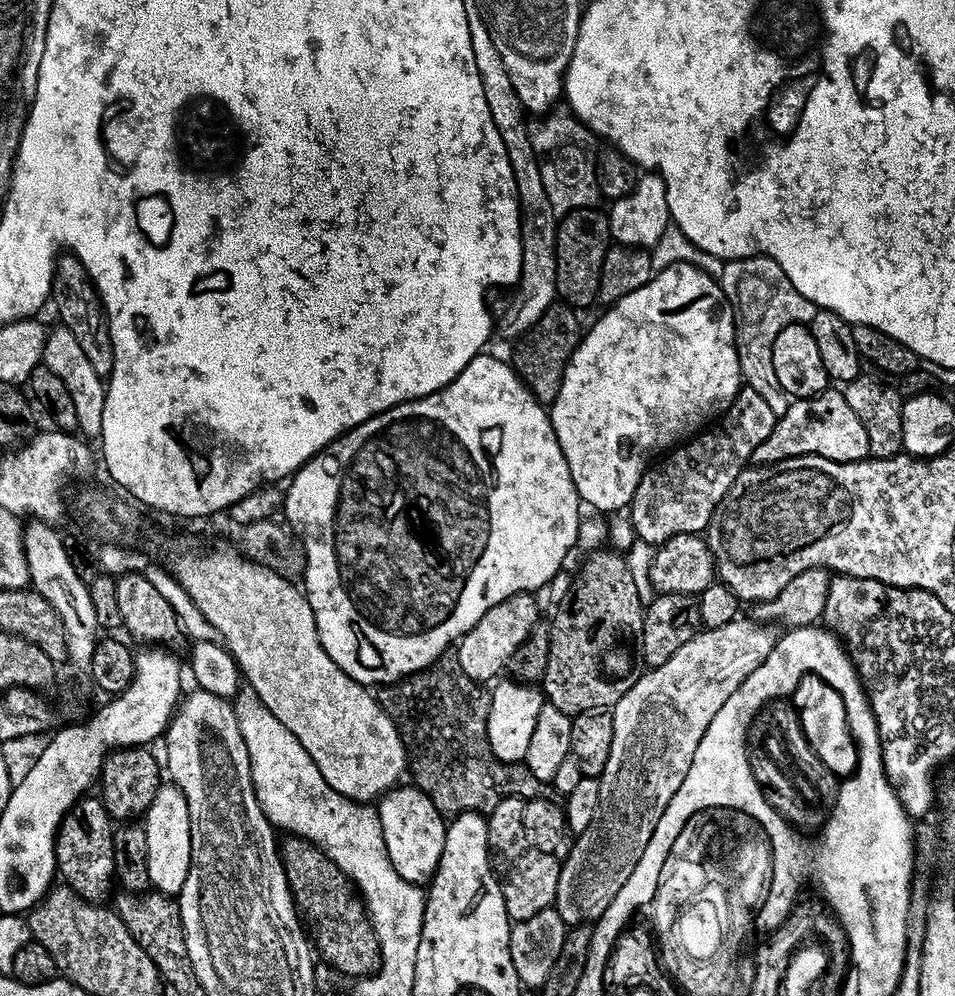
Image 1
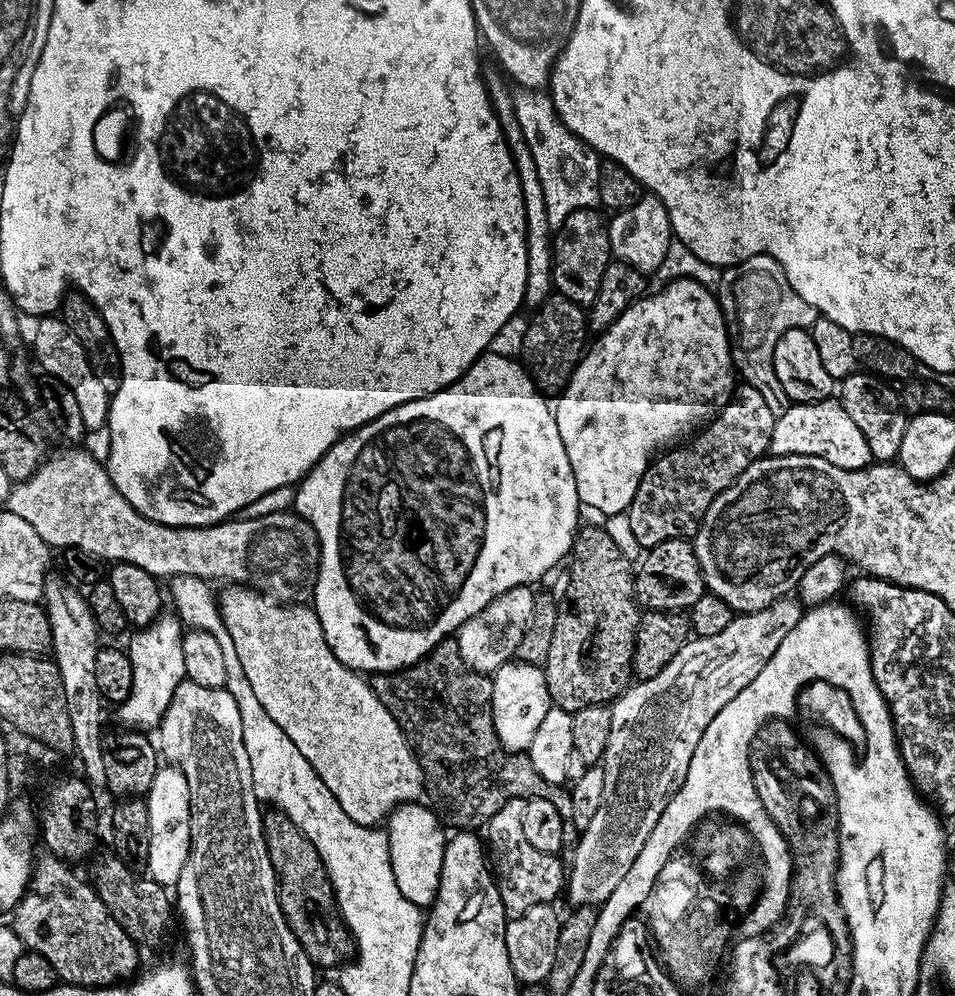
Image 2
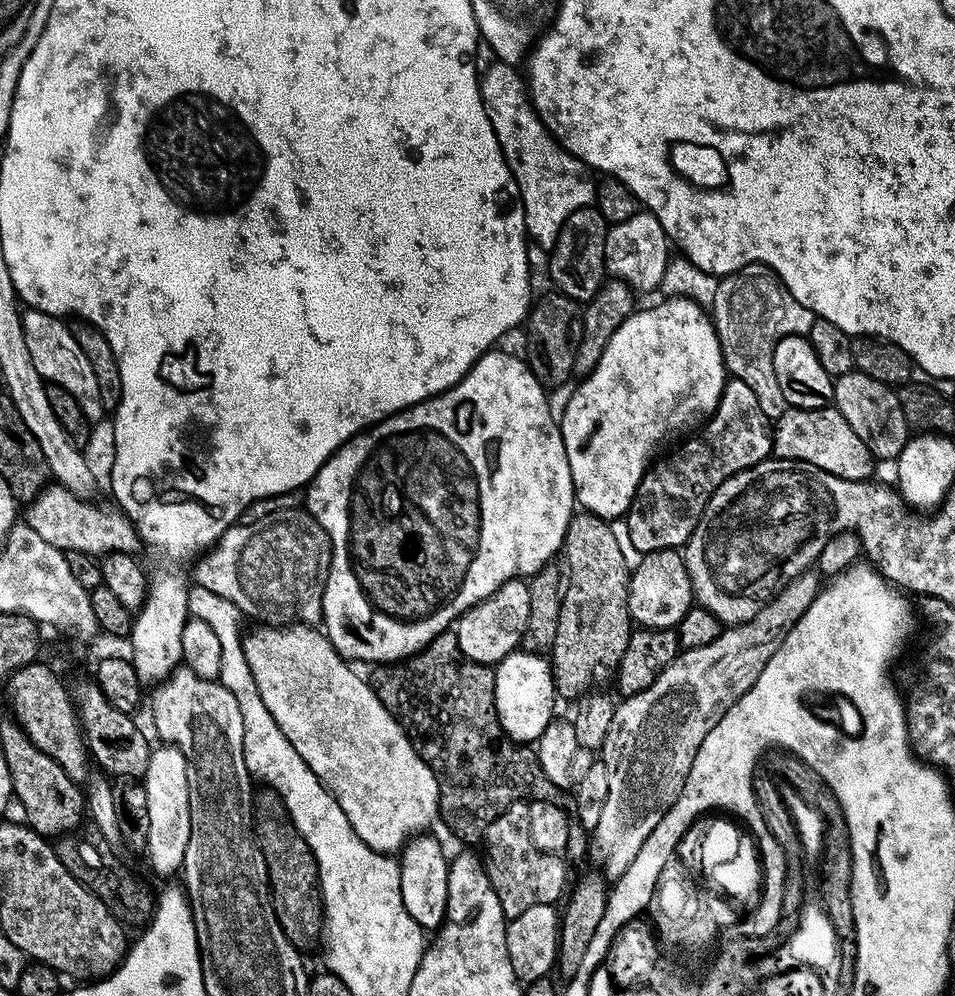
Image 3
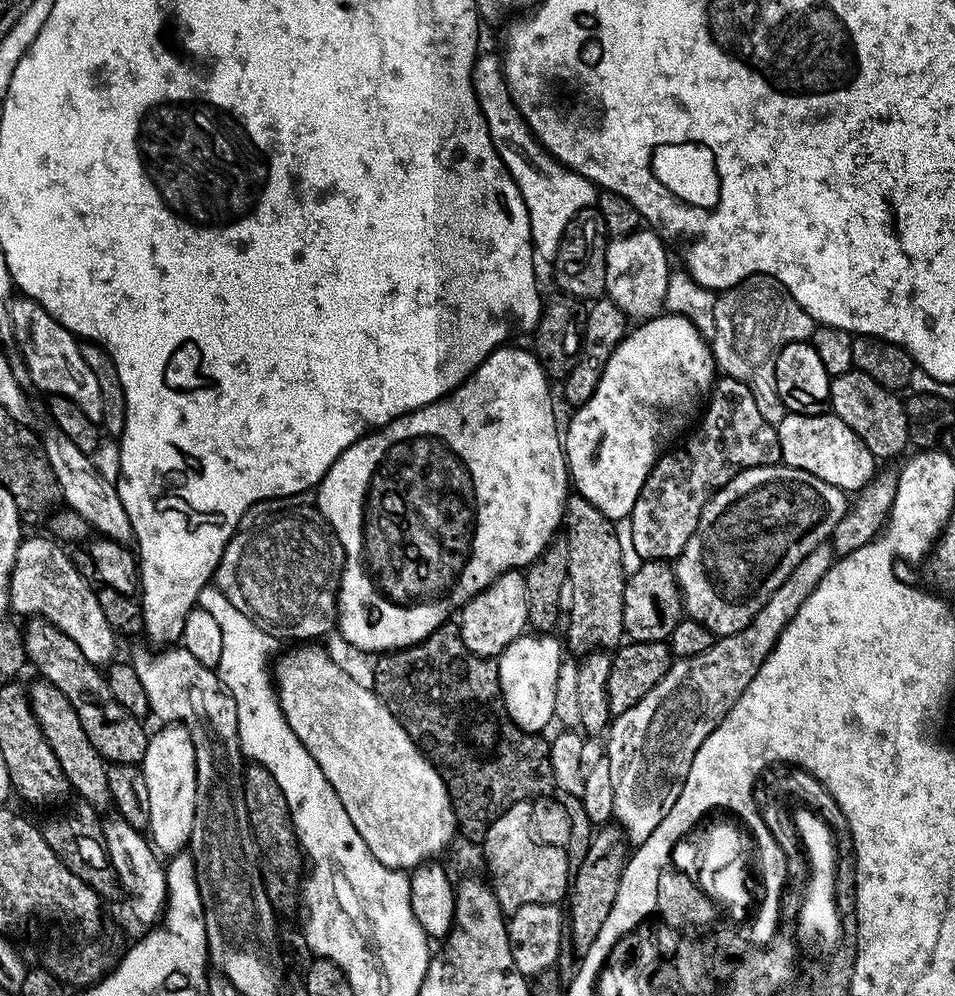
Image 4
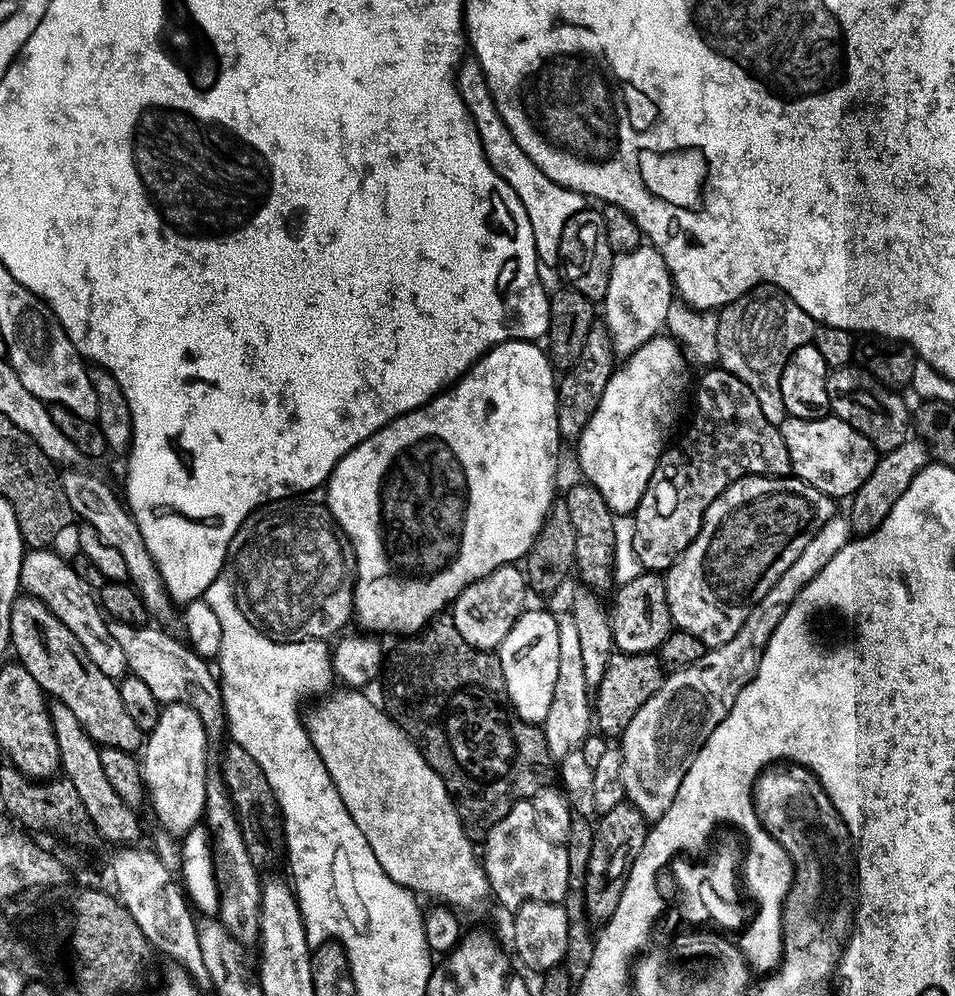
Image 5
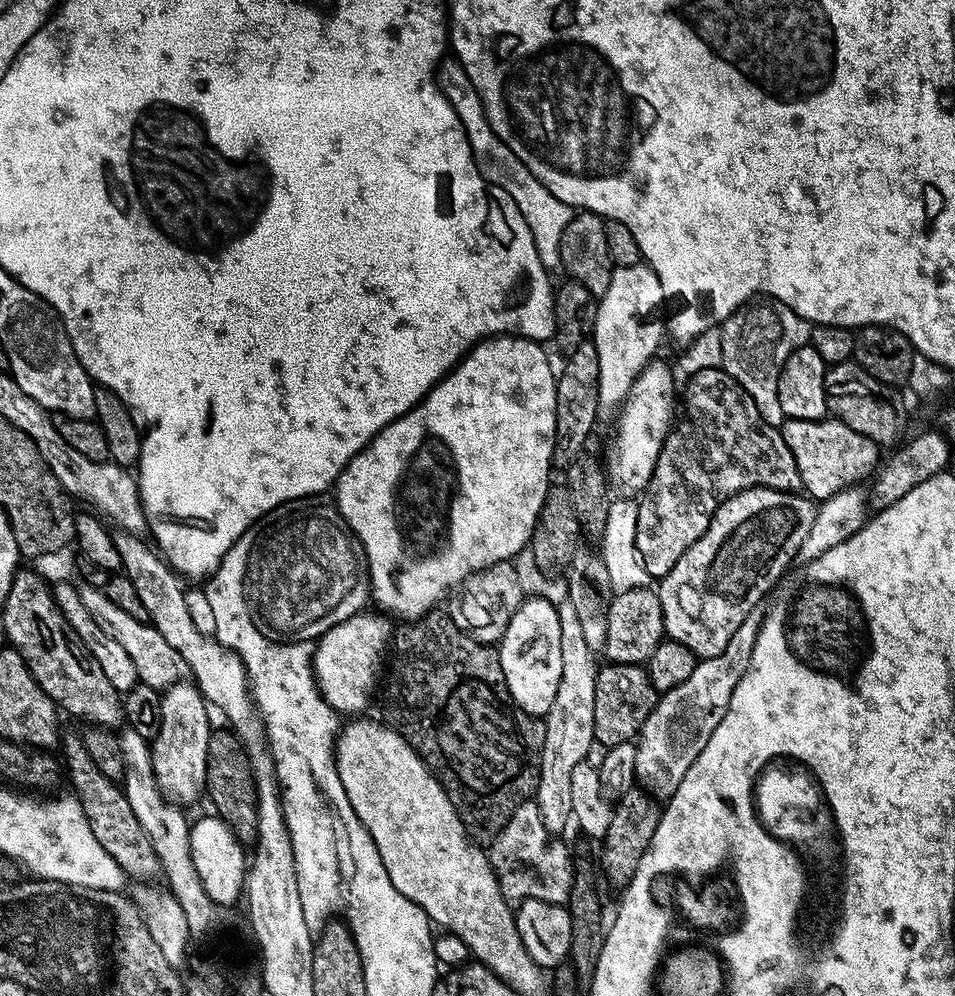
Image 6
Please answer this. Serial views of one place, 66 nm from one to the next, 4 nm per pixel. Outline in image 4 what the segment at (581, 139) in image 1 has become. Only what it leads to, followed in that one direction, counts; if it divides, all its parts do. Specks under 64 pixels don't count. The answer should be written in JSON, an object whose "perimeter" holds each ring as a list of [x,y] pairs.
{"perimeter":[[[477,55],[476,64],[472,68],[472,85],[496,153],[500,155],[505,168],[520,188],[522,202],[530,218],[530,234],[535,255],[541,261],[555,261],[556,251],[570,218],[597,203],[598,189],[579,172],[560,164],[545,148],[541,148],[536,137],[528,131],[528,123],[522,118],[510,94],[503,63],[497,57],[495,60],[492,56]]]}

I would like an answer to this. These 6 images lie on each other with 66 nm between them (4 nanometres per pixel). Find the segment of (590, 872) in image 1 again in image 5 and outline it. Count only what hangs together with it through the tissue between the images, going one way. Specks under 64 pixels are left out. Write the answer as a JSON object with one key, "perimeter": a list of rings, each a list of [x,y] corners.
{"perimeter":[[[834,514],[810,538],[810,542],[802,549],[802,554],[794,558],[794,566],[766,590],[762,602],[758,602],[750,610],[742,630],[717,648],[705,651],[704,656],[693,664],[677,667],[669,671],[660,688],[651,698],[630,718],[630,722],[618,737],[618,747],[622,754],[622,786],[627,803],[640,811],[645,820],[654,822],[662,818],[670,810],[670,802],[674,802],[674,794],[678,794],[678,786],[682,786],[682,778],[686,778],[686,770],[694,758],[698,758],[698,750],[718,730],[722,718],[730,714],[734,702],[738,702],[738,694],[756,677],[762,654],[770,642],[770,634],[782,620],[782,614],[794,602],[794,598],[801,592],[853,539],[852,524],[847,515]]]}

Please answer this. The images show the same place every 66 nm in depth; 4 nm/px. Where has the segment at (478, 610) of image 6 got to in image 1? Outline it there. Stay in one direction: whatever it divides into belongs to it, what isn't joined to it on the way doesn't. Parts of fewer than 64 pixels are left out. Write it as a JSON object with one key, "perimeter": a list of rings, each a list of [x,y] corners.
{"perimeter":[[[520,592],[498,602],[498,606],[490,606],[490,610],[486,610],[486,614],[482,614],[482,618],[474,622],[468,633],[460,637],[454,651],[462,670],[466,670],[470,678],[481,682],[489,682],[488,680],[492,679],[495,681],[507,669],[510,654],[514,654],[514,650],[518,650],[518,646],[526,642],[526,638],[536,629],[541,619],[536,598],[535,595]]]}

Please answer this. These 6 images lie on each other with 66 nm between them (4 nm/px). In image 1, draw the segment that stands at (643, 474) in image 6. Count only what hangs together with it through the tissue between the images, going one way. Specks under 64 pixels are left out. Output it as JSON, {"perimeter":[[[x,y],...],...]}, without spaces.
{"perimeter":[[[680,263],[666,266],[657,271],[646,286],[634,290],[634,294],[626,294],[611,306],[603,309],[604,313],[592,324],[592,329],[585,331],[580,338],[580,345],[572,351],[568,365],[564,367],[564,377],[555,400],[550,404],[552,429],[562,446],[562,454],[566,458],[566,466],[570,466],[570,478],[576,487],[576,493],[581,501],[588,504],[600,514],[616,514],[627,509],[632,502],[632,496],[638,490],[638,482],[642,474],[647,472],[654,458],[677,447],[681,442],[695,437],[707,420],[715,421],[721,414],[729,411],[736,398],[736,393],[742,387],[740,363],[736,353],[736,318],[731,304],[722,302],[722,293],[717,277],[698,268],[694,263]]]}

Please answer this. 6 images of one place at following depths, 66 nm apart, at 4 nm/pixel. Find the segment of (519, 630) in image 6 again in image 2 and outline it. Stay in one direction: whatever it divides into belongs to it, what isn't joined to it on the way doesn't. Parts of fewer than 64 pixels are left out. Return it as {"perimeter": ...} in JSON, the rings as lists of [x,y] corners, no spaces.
{"perimeter":[[[509,662],[504,664],[492,676],[492,717],[494,730],[502,746],[510,752],[527,752],[530,742],[546,710],[553,707],[552,699],[546,686],[543,667],[535,668],[529,664]]]}

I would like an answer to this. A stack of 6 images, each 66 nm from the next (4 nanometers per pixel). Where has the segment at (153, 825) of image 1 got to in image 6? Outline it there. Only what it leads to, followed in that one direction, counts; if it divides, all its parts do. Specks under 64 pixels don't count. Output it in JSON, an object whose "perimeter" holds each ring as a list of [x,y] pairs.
{"perimeter":[[[177,682],[163,689],[162,726],[158,738],[151,741],[153,770],[161,791],[177,806],[192,804],[205,795],[206,746],[210,742],[213,725],[208,725],[209,705],[192,682]]]}

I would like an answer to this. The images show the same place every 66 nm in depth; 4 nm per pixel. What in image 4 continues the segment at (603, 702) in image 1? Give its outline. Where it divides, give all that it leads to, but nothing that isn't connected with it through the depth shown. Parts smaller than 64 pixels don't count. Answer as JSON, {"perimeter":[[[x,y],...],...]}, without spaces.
{"perimeter":[[[579,494],[569,495],[565,506],[564,515],[566,517],[566,528],[568,524],[568,533],[566,539],[568,541],[568,583],[567,588],[573,591],[572,608],[566,612],[566,624],[568,620],[568,640],[576,648],[584,648],[583,650],[612,650],[617,647],[625,639],[623,628],[623,590],[626,579],[624,571],[624,563],[622,563],[622,550],[618,546],[618,538],[616,537],[616,524],[610,518],[606,518],[606,514],[602,514],[602,510],[598,510],[598,506],[594,506],[594,502],[586,502],[586,498],[582,498]]]}

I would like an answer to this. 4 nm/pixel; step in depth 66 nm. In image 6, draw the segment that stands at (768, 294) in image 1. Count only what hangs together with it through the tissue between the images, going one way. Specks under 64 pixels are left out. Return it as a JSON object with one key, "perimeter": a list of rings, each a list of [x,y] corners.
{"perimeter":[[[771,298],[749,302],[723,321],[720,332],[724,372],[738,381],[746,394],[750,394],[758,406],[758,414],[762,414],[770,426],[780,428],[786,419],[782,402],[778,402],[778,378],[782,374],[782,366],[786,366],[786,358],[790,358],[794,350],[811,341],[812,329],[813,325],[806,318]]]}

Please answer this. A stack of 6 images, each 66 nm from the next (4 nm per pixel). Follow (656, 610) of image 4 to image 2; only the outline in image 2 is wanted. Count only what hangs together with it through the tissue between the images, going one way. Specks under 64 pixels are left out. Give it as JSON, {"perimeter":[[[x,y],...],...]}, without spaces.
{"perimeter":[[[686,538],[667,539],[649,549],[643,555],[635,577],[637,603],[649,611],[687,611],[707,591],[695,545]]]}

